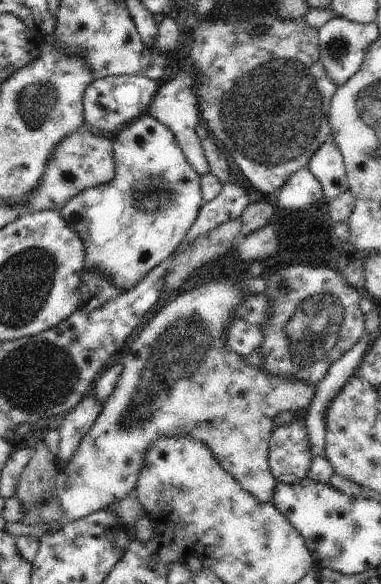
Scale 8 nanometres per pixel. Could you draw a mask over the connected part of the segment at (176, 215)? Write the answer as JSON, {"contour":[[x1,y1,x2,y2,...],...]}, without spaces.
{"contour":[[148,113,119,131,112,144,115,177,108,184,85,189,72,197,59,212,83,240,86,251,84,271,102,274,112,286,128,292,176,251,204,203,200,175,187,161,175,134]]}

